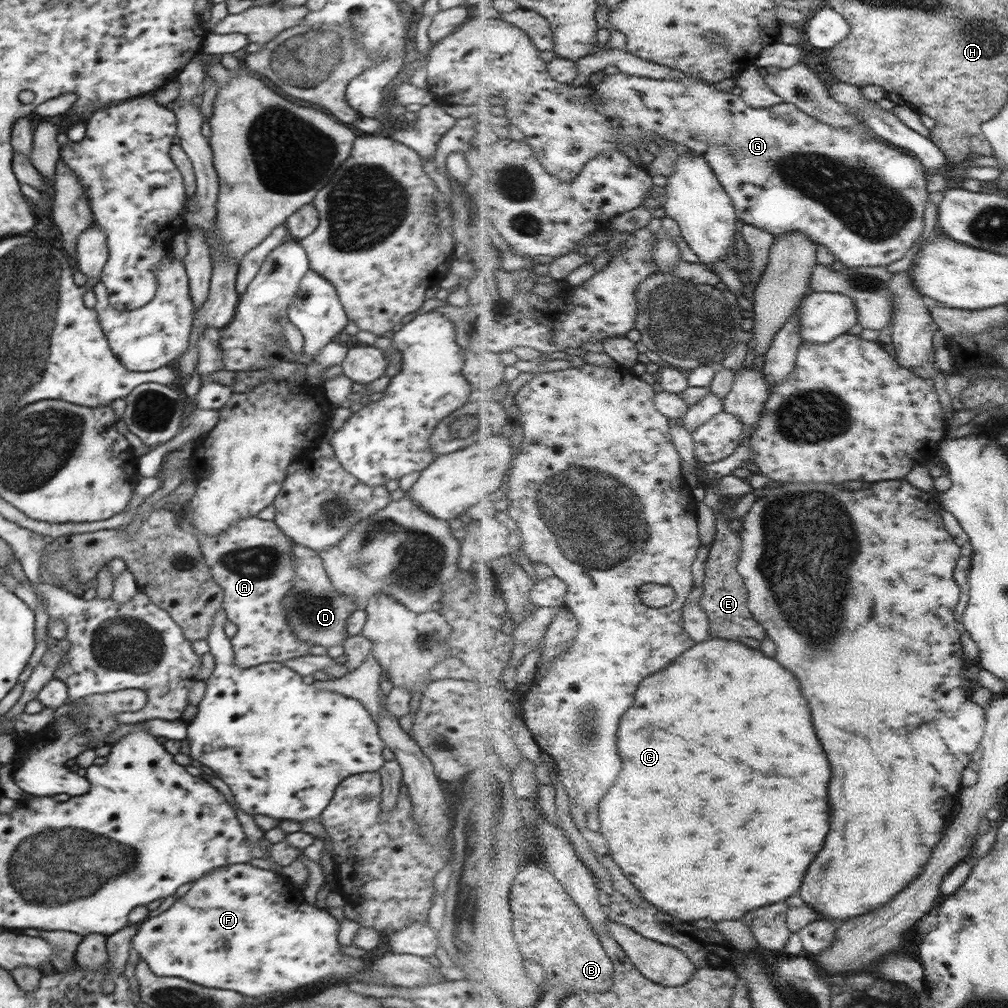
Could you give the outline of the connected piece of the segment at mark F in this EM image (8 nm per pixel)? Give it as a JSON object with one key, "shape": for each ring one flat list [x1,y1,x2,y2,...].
{"shape":[[240,863,226,865,224,868,212,870,206,876,202,876,192,884,192,888,172,904,172,908,168,908,166,912,148,918,142,922,142,930,138,928,136,935,132,937,132,948,139,954,139,958,143,958,144,962,149,966,149,969,158,976,163,978,178,978,184,979,205,988,218,988,223,990,230,990,239,993,242,996,253,998,260,997,262,994,270,994,278,990,294,990,298,986,304,984,314,984,314,982,337,982,350,984,354,981,362,981,364,984,375,984,375,986,391,986,384,985,384,982,376,982,376,974,372,970,372,964,366,964,362,958,352,958,352,956,344,956,340,954,340,944,338,943,339,932,339,916,326,910,320,905,308,905,302,903,302,900,296,900,294,894,291,892,291,883,288,879,274,871,258,868,252,866,250,863]]}

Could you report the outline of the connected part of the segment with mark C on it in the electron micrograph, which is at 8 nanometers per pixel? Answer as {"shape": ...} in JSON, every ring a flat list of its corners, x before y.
{"shape":[[712,637,707,641,697,642,685,654,686,656,674,660,674,664,666,668,666,672,650,676,650,680,642,684,636,698,638,704,634,704,626,720,622,720,620,744,622,744,622,758,626,760,626,772,622,772,618,784,610,789,610,794,606,795,606,798,602,799,600,831,606,836,609,853,622,866,626,876,635,882,643,898,656,904,662,912,670,912,672,916,678,916,680,921,697,921,703,918,719,923,724,920,740,920,752,910,757,911,758,908,788,900,800,893,798,890,802,888,812,862,822,852,826,838,830,834,832,764,818,738,812,720,812,708,800,688,800,680,778,660,768,658,762,650,754,650,742,641,722,637]]}

